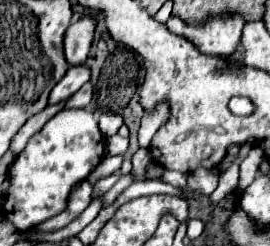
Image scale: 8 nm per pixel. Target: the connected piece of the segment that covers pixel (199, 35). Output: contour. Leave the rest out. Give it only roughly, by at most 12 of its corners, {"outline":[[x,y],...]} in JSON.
{"outline":[[240,16],[202,28],[170,18],[166,28],[206,56],[228,56],[240,44]]}

